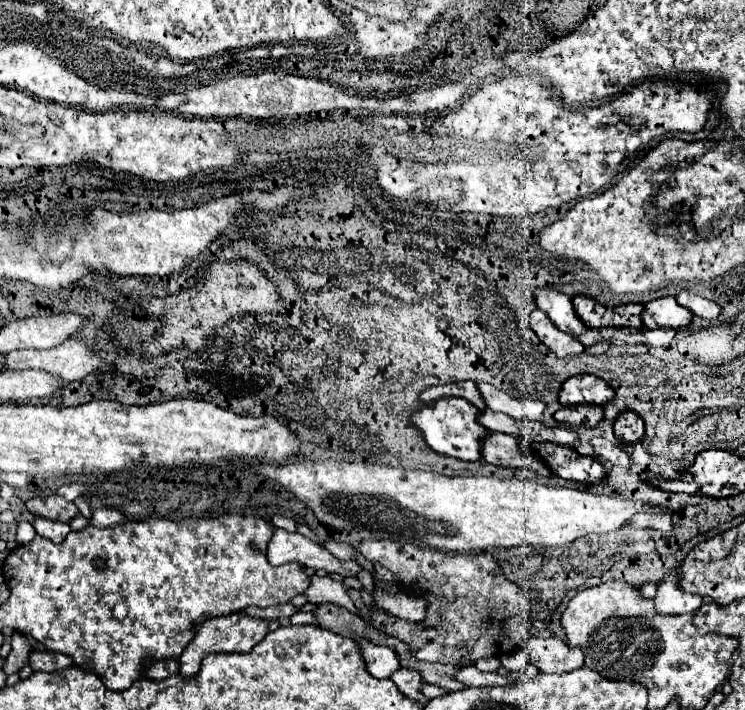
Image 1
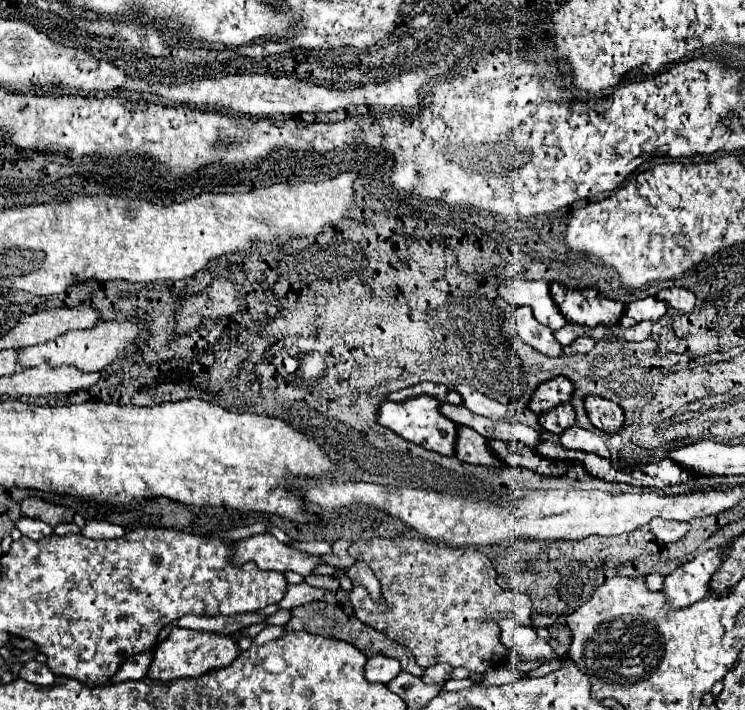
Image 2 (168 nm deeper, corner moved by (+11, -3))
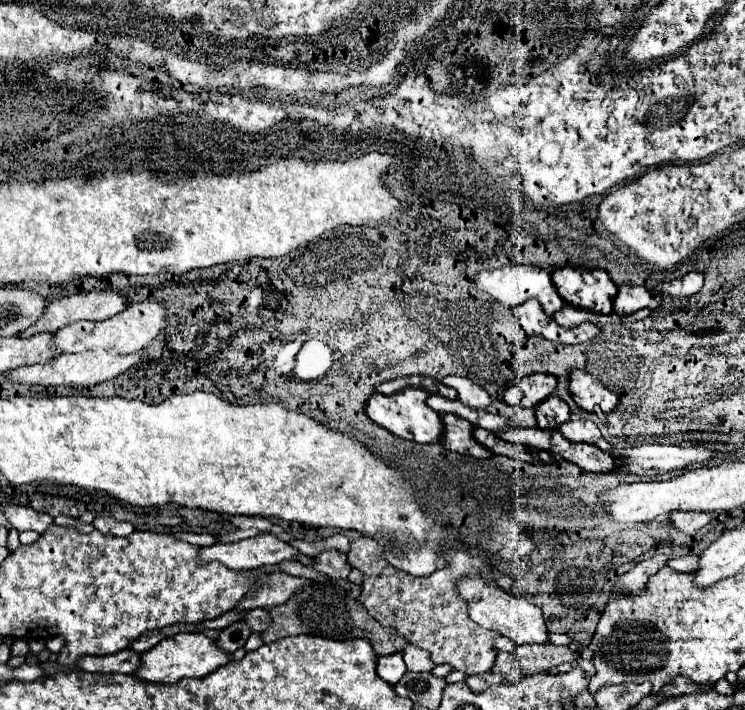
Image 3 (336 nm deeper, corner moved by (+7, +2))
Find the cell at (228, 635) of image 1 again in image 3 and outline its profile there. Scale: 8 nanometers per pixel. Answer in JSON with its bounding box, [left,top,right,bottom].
[135,632,231,684]

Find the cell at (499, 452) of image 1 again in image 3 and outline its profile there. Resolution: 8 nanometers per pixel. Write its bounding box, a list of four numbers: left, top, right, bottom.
[441,414,491,458]

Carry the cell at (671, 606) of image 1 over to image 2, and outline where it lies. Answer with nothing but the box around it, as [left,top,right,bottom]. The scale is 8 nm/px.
[661,547,723,607]

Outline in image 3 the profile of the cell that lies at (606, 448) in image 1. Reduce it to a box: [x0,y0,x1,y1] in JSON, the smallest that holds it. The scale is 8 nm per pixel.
[559,420,611,452]

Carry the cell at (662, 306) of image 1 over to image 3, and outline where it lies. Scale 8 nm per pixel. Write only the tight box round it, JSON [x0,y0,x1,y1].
[613,284,661,316]

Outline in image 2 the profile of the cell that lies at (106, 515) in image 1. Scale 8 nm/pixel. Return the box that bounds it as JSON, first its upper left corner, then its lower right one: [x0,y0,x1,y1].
[81,521,125,539]

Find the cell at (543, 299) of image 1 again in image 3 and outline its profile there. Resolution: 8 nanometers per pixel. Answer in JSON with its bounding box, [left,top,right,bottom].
[473,264,563,316]

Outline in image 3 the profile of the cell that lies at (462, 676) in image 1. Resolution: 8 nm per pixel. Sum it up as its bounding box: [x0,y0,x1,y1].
[403,644,435,672]

